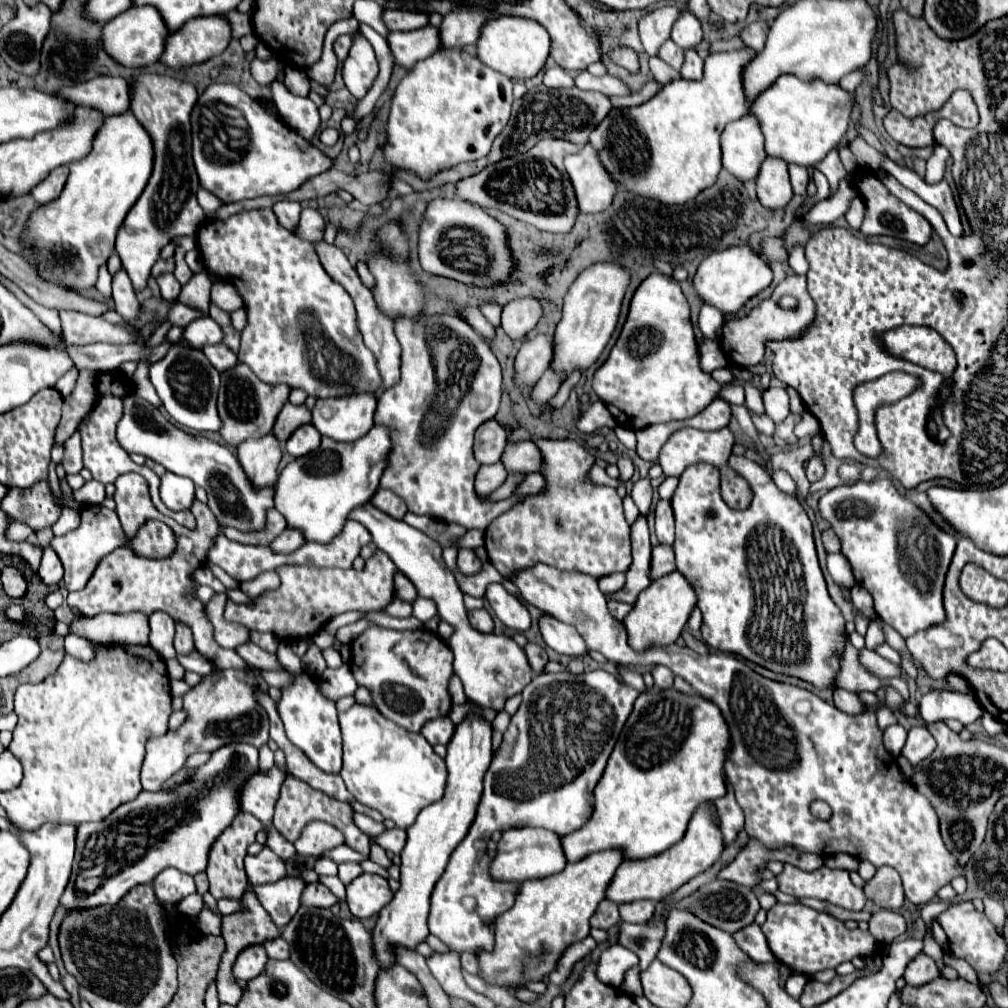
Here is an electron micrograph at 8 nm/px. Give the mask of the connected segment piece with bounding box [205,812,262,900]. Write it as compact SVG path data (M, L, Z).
M238 814L232 824L216 838L216 842L212 844L210 850L210 860L208 860L208 880L210 880L210 894L220 900L220 898L230 898L236 900L242 896L242 892L246 890L246 872L244 872L244 856L246 856L246 848L254 842L256 832L262 830L262 824L252 816L252 814Z

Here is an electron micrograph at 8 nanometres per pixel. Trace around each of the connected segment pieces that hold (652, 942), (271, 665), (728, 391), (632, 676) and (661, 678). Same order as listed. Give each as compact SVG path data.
M622 922L618 942L622 946L628 946L632 952L640 956L640 969L644 971L654 960L662 938L664 938L664 922L646 922L646 924Z
M252 642L236 648L236 652L238 652L248 664L252 664L252 666L256 666L256 668L260 668L260 670L282 670L282 672L290 672L290 670L278 660L276 654L270 654L270 652L262 650L260 646L252 644Z
M726 386L720 396L730 404L744 404L744 388L742 386Z
M618 666L618 671L622 682L626 683L628 686L635 688L640 693L647 690L641 674L630 671L621 666Z
M656 666L656 668L652 670L652 676L654 676L654 680L656 680L656 684L658 684L660 690L670 690L670 688L672 688L674 674L672 674L672 670L668 670L666 666Z

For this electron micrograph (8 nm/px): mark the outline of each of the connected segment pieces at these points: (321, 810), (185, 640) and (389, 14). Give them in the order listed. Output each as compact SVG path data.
M288 776L288 780L282 784L280 800L276 804L276 814L274 814L276 830L280 834L284 834L284 838L288 842L294 842L304 830L304 826L314 822L314 820L332 822L332 826L335 826L343 833L348 846L364 854L364 856L370 852L370 838L354 824L354 810L352 810L352 806L348 806L348 802L340 802L336 798L330 798L322 790L316 790L316 788L308 786L306 782L300 782L298 778Z
M180 622L176 624L174 648L176 648L176 652L178 652L180 656L188 656L190 652L196 650L196 646L194 646L194 642L192 642L192 632L190 632L190 628L184 626L184 624L180 624Z
M384 10L382 20L390 32L394 32L394 30L406 32L406 30L424 28L428 24L428 14L404 12L404 10Z

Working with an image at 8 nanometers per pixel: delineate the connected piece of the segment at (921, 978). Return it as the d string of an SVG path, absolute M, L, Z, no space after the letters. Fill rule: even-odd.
M920 952L908 966L906 966L906 972L904 972L904 978L906 978L906 984L912 984L912 986L922 986L934 978L938 978L940 972L938 972L938 964L934 962L934 958L930 958L928 954Z

